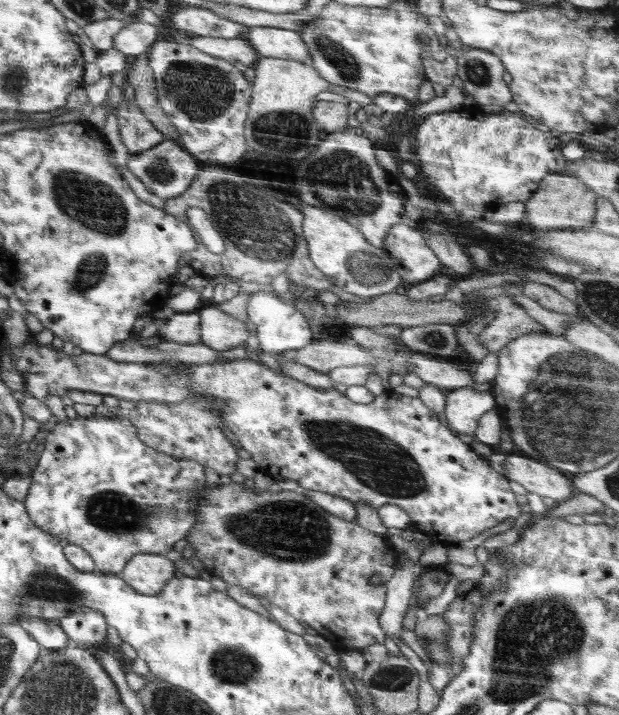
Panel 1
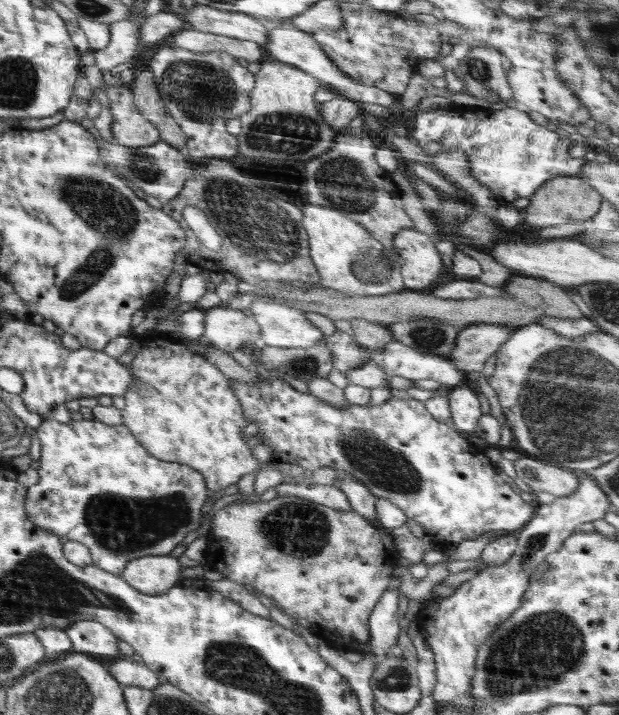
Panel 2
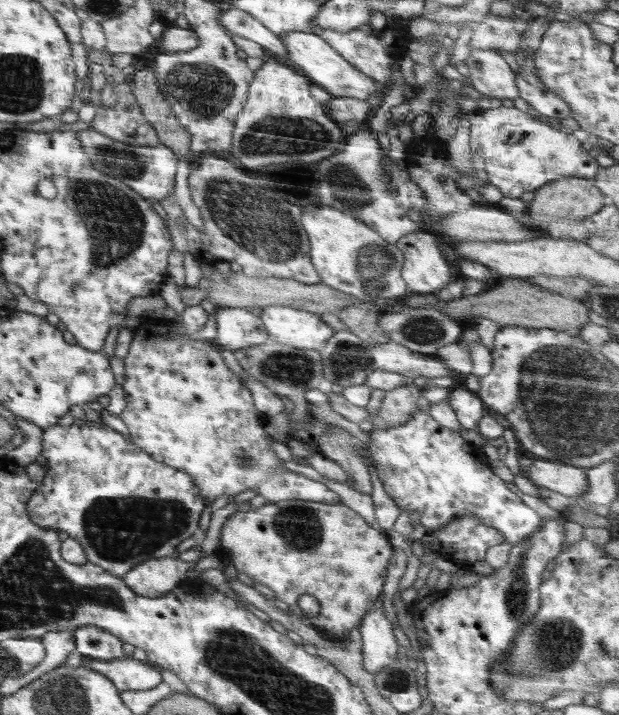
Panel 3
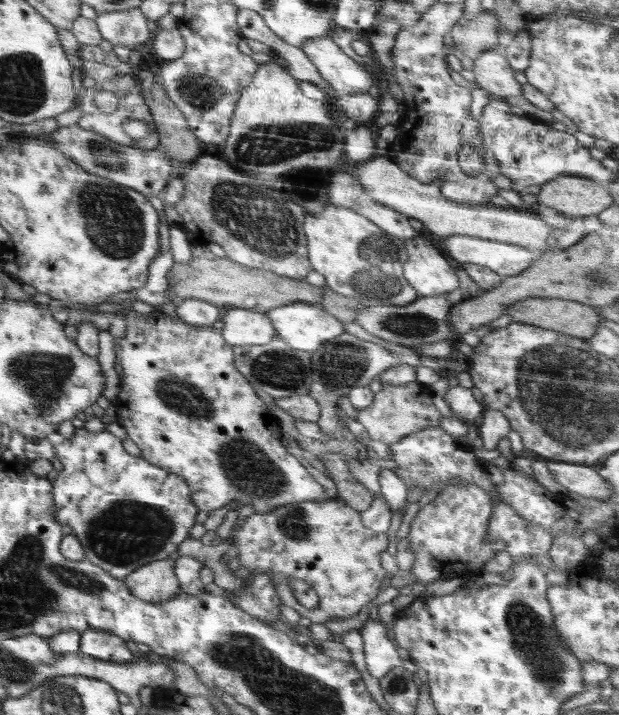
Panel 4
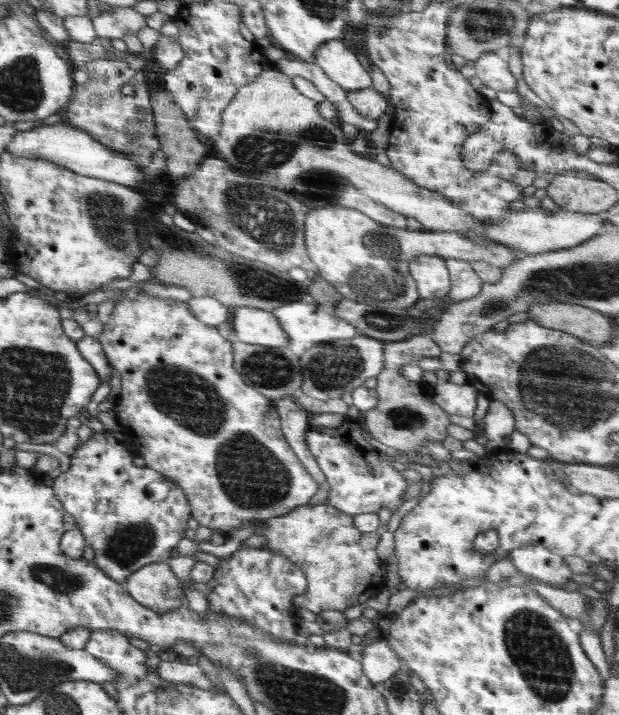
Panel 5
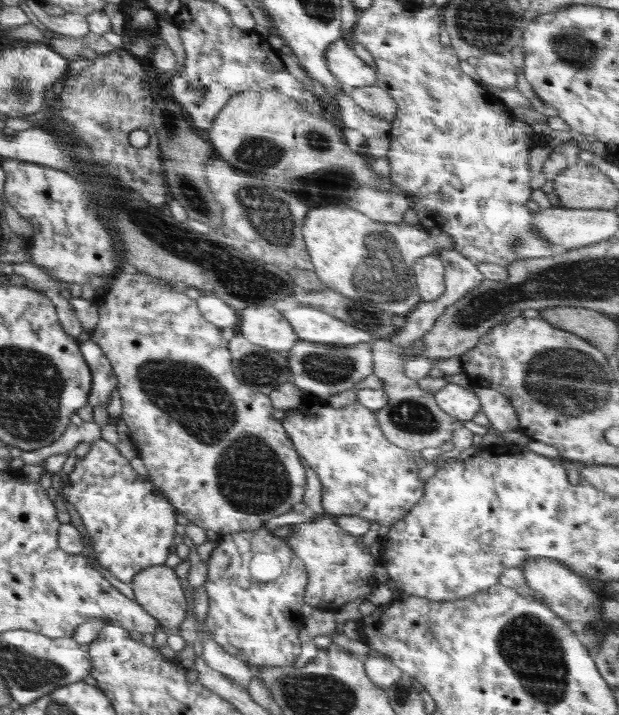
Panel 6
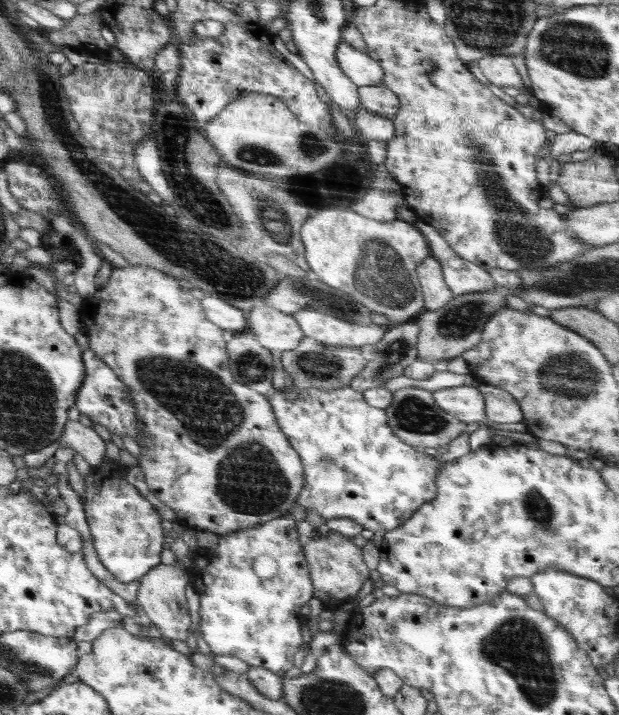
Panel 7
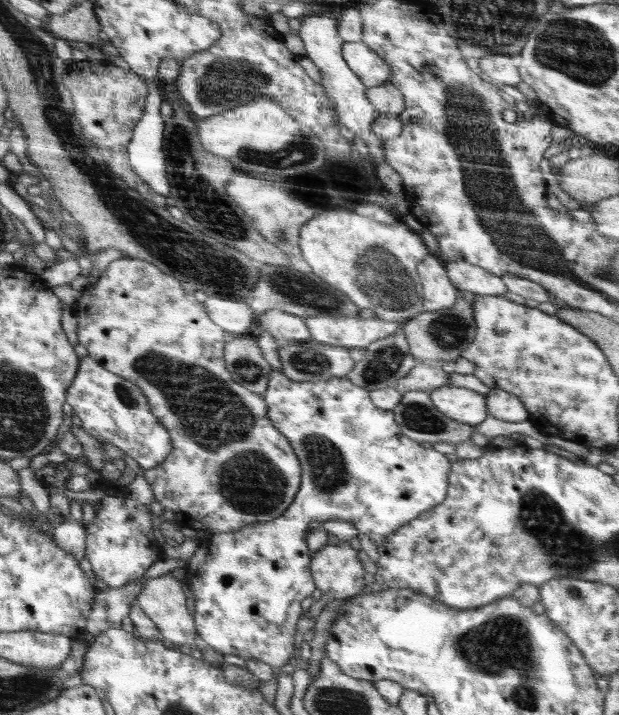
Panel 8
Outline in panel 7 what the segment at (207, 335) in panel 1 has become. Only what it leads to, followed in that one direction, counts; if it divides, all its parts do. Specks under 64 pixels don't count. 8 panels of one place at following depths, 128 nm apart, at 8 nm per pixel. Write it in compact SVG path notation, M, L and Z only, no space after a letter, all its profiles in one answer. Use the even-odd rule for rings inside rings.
M259 305L247 312L247 332L255 335L256 340L268 351L282 354L285 351L294 350L305 336L298 326L293 315L286 314L270 305Z

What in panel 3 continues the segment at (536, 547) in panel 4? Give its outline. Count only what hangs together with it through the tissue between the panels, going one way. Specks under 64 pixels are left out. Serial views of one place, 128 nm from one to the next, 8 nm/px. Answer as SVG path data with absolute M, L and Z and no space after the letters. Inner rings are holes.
M418 410L418 412L414 412L414 414L412 414L412 418L410 418L408 422L404 422L404 424L400 424L400 426L394 426L394 428L390 428L390 430L372 429L370 442L366 445L369 460L371 460L371 463L374 465L374 470L376 470L376 474L378 474L379 481L382 482L382 485L384 485L384 491L388 494L388 497L396 504L396 506L408 512L409 515L412 512L419 512L420 522L428 534L432 530L441 530L447 522L451 522L451 520L455 520L455 518L459 518L459 516L463 516L463 514L473 514L473 516L477 516L481 520L482 524L499 530L505 536L505 540L512 546L521 543L522 539L530 536L541 527L542 518L540 518L540 516L533 509L526 506L526 504L524 504L524 502L520 499L520 496L514 494L512 490L509 490L508 486L504 484L504 481L500 479L500 477L492 473L492 469L488 463L489 459L483 453L482 448L478 445L467 442L464 438L461 438L459 432L443 428L440 424L438 424L438 422L435 422L427 414L427 412L420 412L420 410Z

